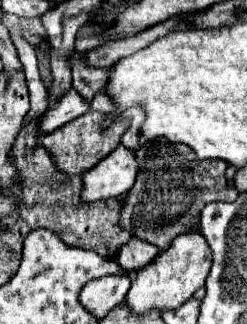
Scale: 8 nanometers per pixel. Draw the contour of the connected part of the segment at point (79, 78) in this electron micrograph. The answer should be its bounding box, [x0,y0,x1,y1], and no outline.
[73,55,109,101]

